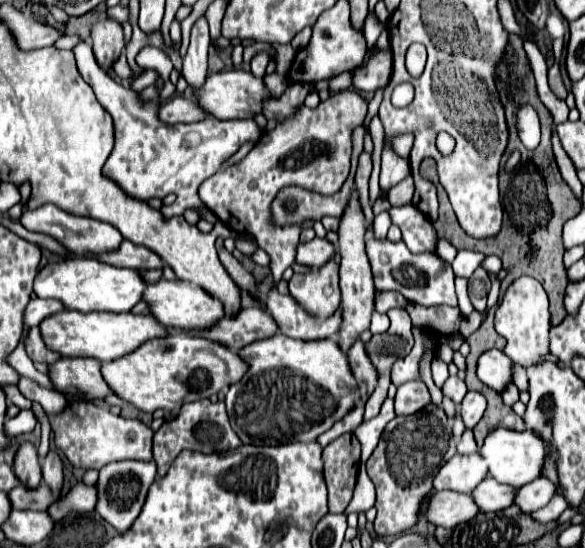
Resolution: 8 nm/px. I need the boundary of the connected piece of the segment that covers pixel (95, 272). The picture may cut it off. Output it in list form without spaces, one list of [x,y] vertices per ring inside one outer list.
[[[75,258],[47,264],[37,272],[37,278],[33,282],[33,292],[37,294],[37,298],[61,300],[67,310],[77,312],[129,312],[141,300],[143,290],[145,280],[137,270],[115,268],[97,262],[95,258]]]

